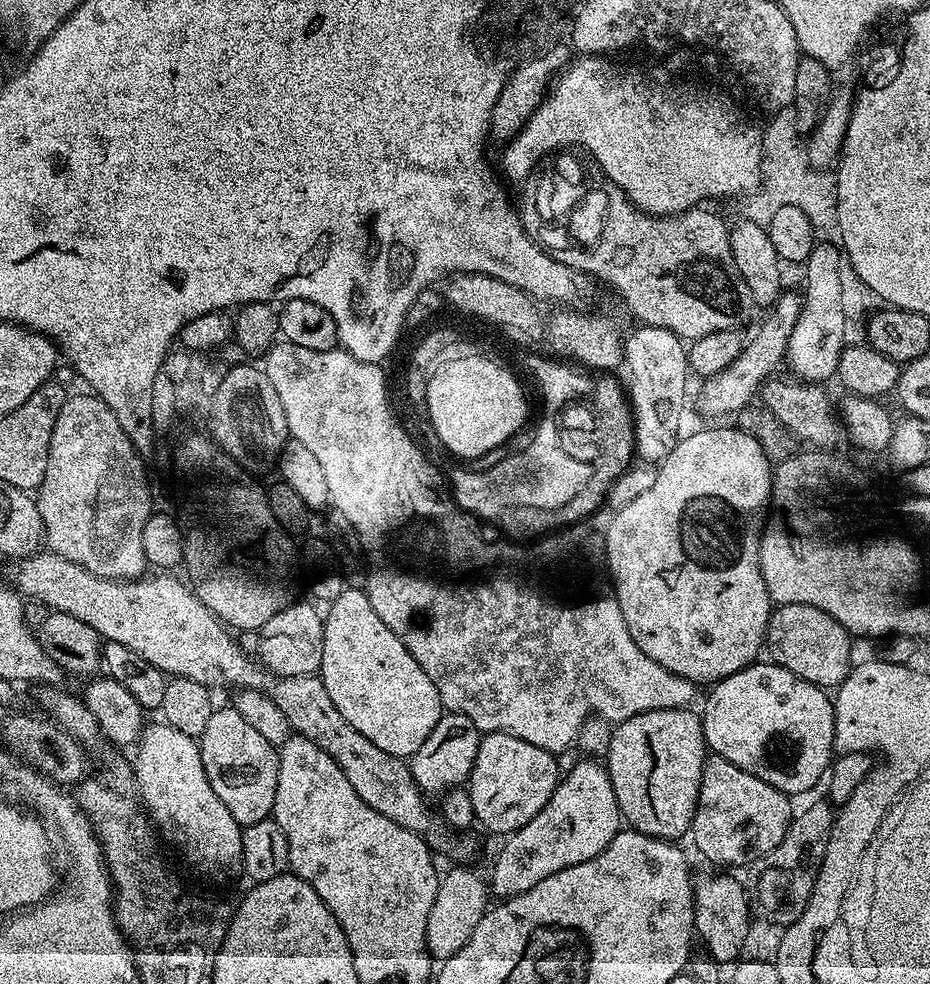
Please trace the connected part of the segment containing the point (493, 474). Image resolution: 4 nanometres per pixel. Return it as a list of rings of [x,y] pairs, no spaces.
[[[542,422],[521,453],[510,454],[493,468],[481,472],[471,472],[468,466],[454,469],[452,476],[450,472],[450,491],[460,511],[472,518],[480,516],[481,521],[487,522],[492,512],[500,512],[500,500],[504,504],[536,504],[540,512],[560,509],[570,502],[586,486],[594,467],[567,455],[558,442],[558,431],[557,423]]]

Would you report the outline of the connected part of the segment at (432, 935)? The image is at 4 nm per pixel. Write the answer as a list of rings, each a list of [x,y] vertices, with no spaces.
[[[452,866],[440,877],[438,894],[434,894],[434,906],[430,906],[430,918],[426,918],[426,942],[428,943],[428,955],[433,961],[443,962],[448,960],[474,934],[474,926],[482,922],[484,913],[490,907],[490,888],[476,872],[471,872],[468,866]]]

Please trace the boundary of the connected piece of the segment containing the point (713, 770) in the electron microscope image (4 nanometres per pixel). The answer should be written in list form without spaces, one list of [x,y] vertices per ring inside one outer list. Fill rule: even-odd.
[[[709,755],[704,761],[690,837],[697,850],[716,864],[751,865],[782,842],[794,815],[791,803],[788,793],[770,786],[770,782],[746,774],[726,758]]]

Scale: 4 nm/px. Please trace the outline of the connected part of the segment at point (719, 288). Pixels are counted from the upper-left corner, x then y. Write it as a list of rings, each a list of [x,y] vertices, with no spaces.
[[[616,196],[616,200],[612,200],[612,212],[608,212],[608,232],[604,232],[604,244],[600,244],[592,256],[584,256],[584,252],[580,252],[580,260],[572,260],[572,268],[588,273],[597,281],[605,280],[624,299],[625,306],[640,319],[641,325],[670,330],[685,342],[706,338],[706,334],[739,329],[739,324],[746,323],[754,309],[752,291],[734,264],[729,225],[724,225],[722,217],[706,209],[697,206],[667,216],[664,220],[644,220],[644,216],[636,216],[636,212],[632,212],[632,208]]]

